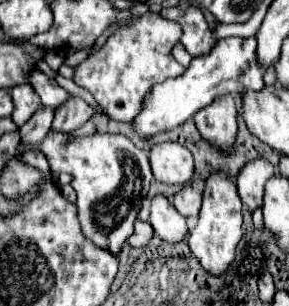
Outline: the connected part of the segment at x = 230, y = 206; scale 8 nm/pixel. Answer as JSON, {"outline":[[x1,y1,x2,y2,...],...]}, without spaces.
{"outline":[[212,173,206,177,204,203,200,209,198,225,188,235,190,251,200,259,200,265,212,275,220,275,234,261,236,245,242,237,242,201,236,191,236,183,226,173]]}

